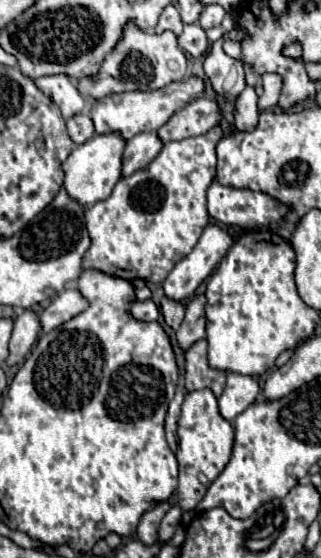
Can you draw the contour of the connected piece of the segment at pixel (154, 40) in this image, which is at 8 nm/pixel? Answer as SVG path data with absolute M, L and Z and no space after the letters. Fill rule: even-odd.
M127 22L123 28L123 38L115 44L115 48L103 58L99 72L93 76L83 76L75 80L75 86L83 96L93 100L101 100L111 96L113 92L131 92L131 90L157 90L183 76L183 60L185 54L177 44L177 36L173 32L143 32L133 22ZM171 62L177 62L177 70L171 70Z

